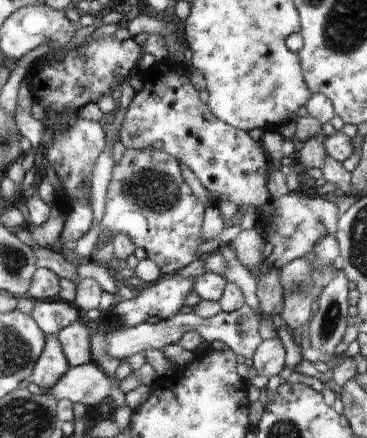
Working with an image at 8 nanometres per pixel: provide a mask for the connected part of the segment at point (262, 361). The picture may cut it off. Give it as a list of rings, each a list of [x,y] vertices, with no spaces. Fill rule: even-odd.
[[[279,338],[275,340],[263,339],[254,353],[253,367],[258,374],[271,377],[279,374],[285,367],[285,345]]]

